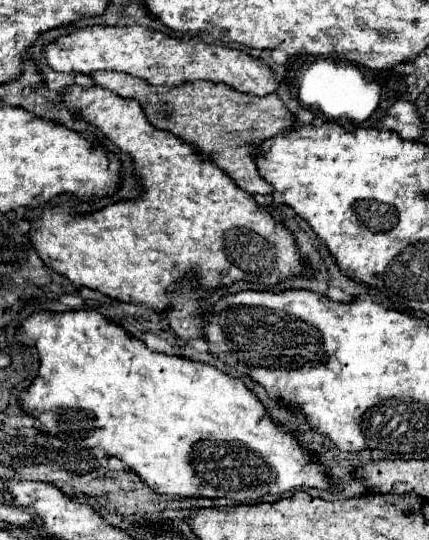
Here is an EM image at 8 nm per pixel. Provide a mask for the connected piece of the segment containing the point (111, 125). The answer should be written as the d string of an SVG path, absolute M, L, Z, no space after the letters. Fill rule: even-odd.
M79 85L65 89L63 99L69 109L75 109L83 119L99 127L107 139L135 159L145 191L135 201L119 201L83 217L71 215L67 207L45 209L41 219L35 221L37 229L29 237L39 257L53 271L65 275L75 285L101 291L123 303L145 305L147 309L159 313L171 309L167 289L169 285L177 285L185 275L193 277L203 293L233 285L241 279L271 289L279 281L311 275L307 259L299 253L293 233L283 223L277 223L265 209L261 209L253 195L239 189L223 169L215 167L215 163L207 157L203 159L203 155L187 141L169 131L155 129L135 99L123 99L103 87L85 89Z

